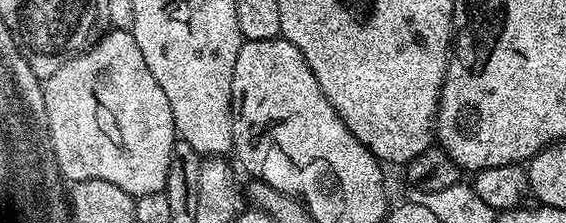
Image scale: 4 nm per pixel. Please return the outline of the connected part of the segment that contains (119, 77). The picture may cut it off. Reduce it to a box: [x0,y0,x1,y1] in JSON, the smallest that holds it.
[42,30,177,197]

